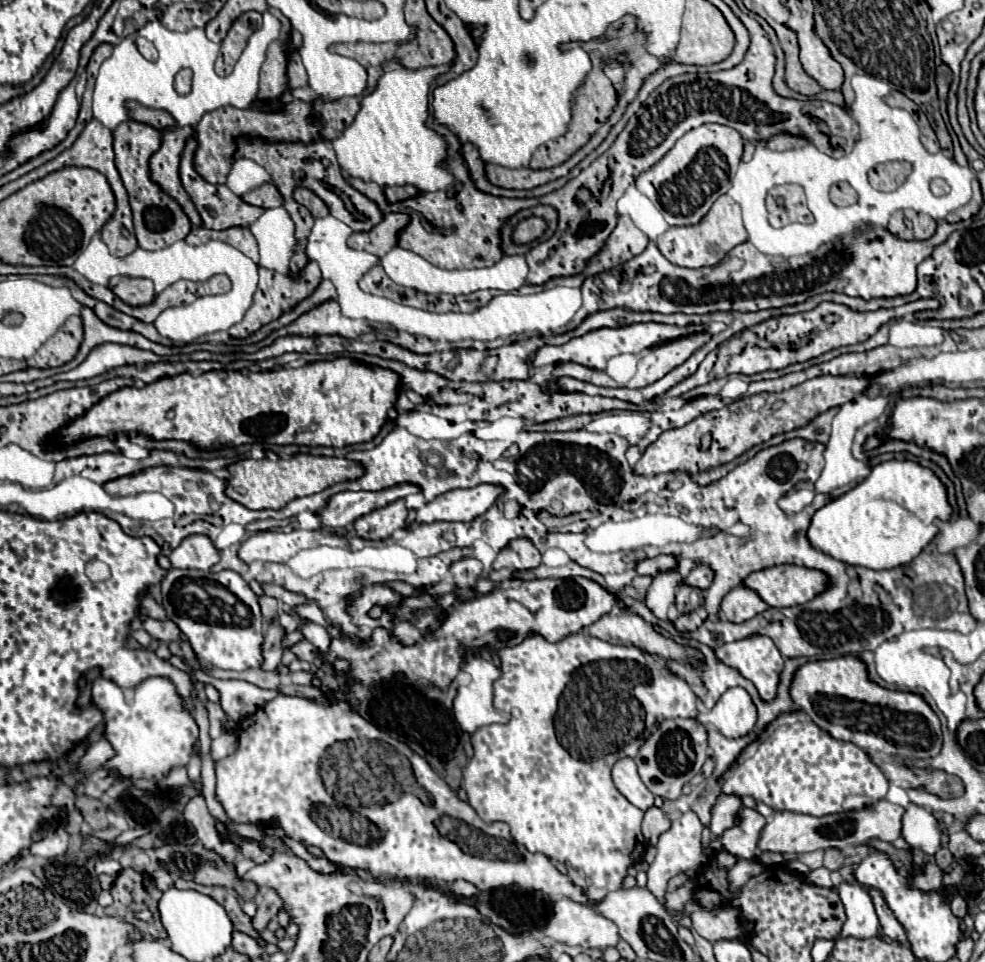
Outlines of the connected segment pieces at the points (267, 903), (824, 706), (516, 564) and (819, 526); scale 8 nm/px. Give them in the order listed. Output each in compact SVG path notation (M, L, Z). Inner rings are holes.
M263 889L263 895L257 897L257 913L251 919L253 927L259 931L263 925L267 925L281 909L281 899L277 897L277 893L273 893L273 889Z
M855 655L807 661L795 671L789 687L789 695L793 705L799 711L803 711L817 727L827 731L831 737L841 741L851 741L869 753L885 753L901 759L931 759L941 751L943 745L941 721L935 715L935 711L925 703L925 699L919 693L891 691L873 683L869 679L867 665Z
M519 537L509 541L509 545L505 545L499 551L497 561L493 563L492 568L494 570L511 568L521 571L521 569L535 569L539 563L541 563L541 553L531 543L531 539Z
M891 459L871 467L861 483L817 509L811 517L807 539L813 549L847 565L893 569L911 563L939 533L933 521L947 521L951 513L947 487L931 469L915 461Z

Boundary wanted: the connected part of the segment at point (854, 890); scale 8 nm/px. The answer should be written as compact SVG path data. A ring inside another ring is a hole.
M839 883L837 893L847 913L841 937L875 937L879 931L879 919L869 893L861 885L849 883Z

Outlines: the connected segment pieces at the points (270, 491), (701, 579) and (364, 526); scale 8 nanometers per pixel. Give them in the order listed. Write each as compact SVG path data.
M295 453L291 459L277 459L277 461L271 461L271 459L241 459L237 463L231 463L227 467L227 471L231 473L231 477L227 479L227 489L225 489L227 497L245 505L247 509L281 509L291 499L319 493L319 491L323 491L323 489L327 489L327 487L331 487L339 481L357 479L363 473L363 469L355 461L349 461L345 457L319 457L319 455L309 455L309 453Z
M697 565L689 575L687 575L687 579L685 579L685 583L687 585L693 585L693 587L699 587L699 589L707 589L711 583L713 583L713 577L715 577L715 573L713 573L713 569L709 567L709 565Z
M393 501L387 507L375 509L373 513L367 513L355 521L355 531L359 537L365 539L387 539L391 533L399 527L407 525L409 509L405 507L405 501Z

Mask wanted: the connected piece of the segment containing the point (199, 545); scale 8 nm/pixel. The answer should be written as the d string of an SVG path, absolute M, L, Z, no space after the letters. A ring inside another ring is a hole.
M189 535L169 555L169 561L177 569L201 569L207 571L219 561L219 549L207 535Z

